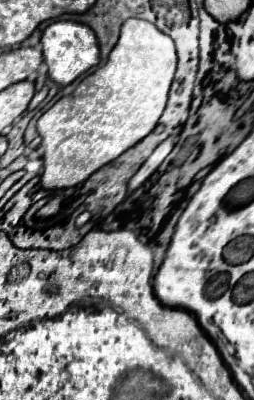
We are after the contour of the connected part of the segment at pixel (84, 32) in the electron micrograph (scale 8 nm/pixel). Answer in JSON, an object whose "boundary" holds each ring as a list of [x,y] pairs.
{"boundary":[[[54,21],[50,23],[40,39],[40,47],[44,53],[44,63],[48,65],[48,77],[56,81],[60,87],[72,83],[76,77],[86,73],[90,67],[98,63],[98,41],[94,31],[88,25],[76,21]]]}

